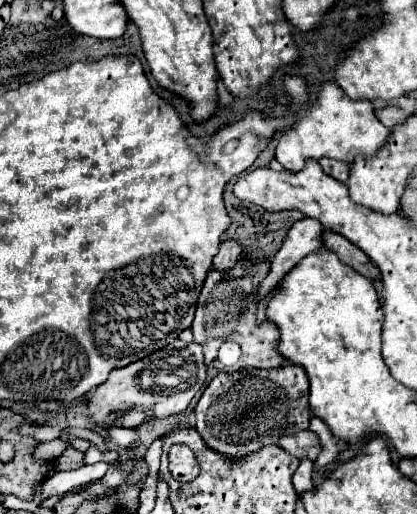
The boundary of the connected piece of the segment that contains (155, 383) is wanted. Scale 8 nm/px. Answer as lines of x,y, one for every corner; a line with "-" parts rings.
177,339
175,343
147,355
145,359
139,359
127,367
121,367
121,369
113,369
109,373
109,379
87,395
89,419
91,419
91,423
97,425
99,431
105,431
105,429
111,429
113,425
115,427
139,427
141,423
145,423
149,419
163,419
173,413
181,413
183,409
187,409
187,405
195,397
195,393
205,383
205,373
207,373
207,369
203,363
201,345
183,343

